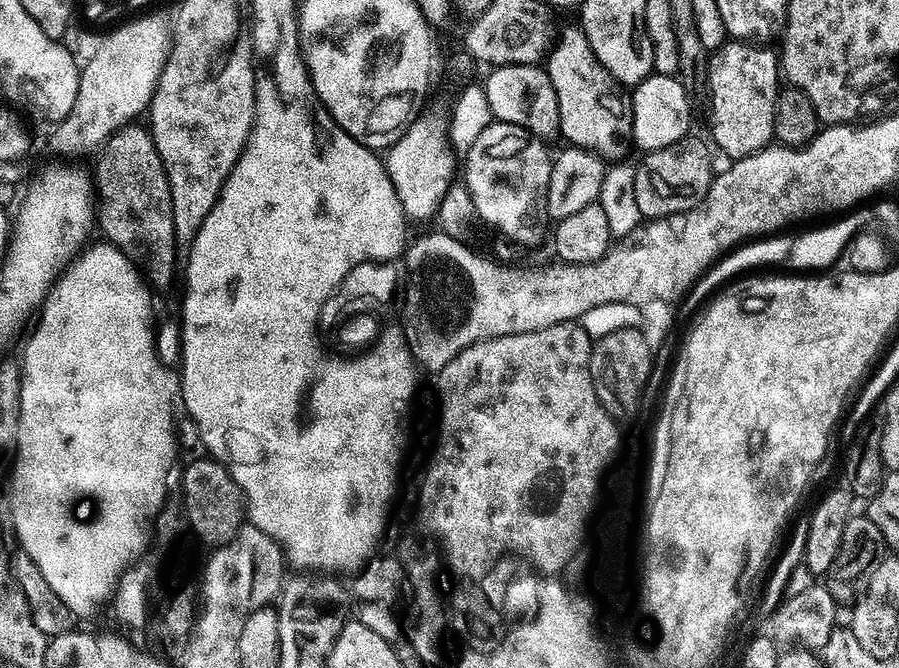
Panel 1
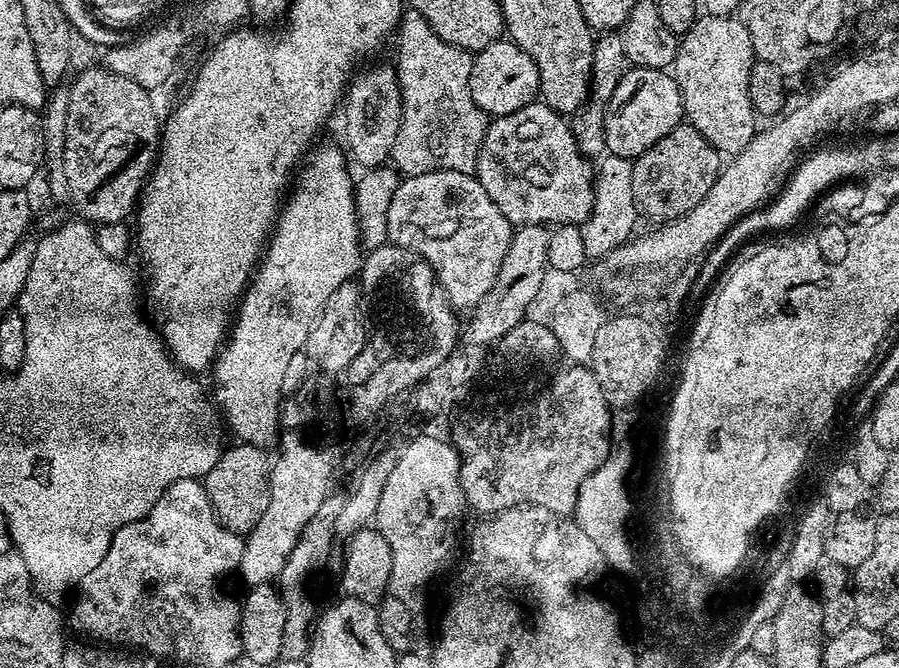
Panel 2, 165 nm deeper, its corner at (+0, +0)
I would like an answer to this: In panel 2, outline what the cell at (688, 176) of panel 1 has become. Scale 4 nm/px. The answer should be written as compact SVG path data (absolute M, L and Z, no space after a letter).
M681 122L666 138L654 142L646 154L636 157L633 166L633 192L636 206L652 222L677 220L682 214L694 210L702 198L714 186L722 167L721 153L706 142L698 130L687 122Z

